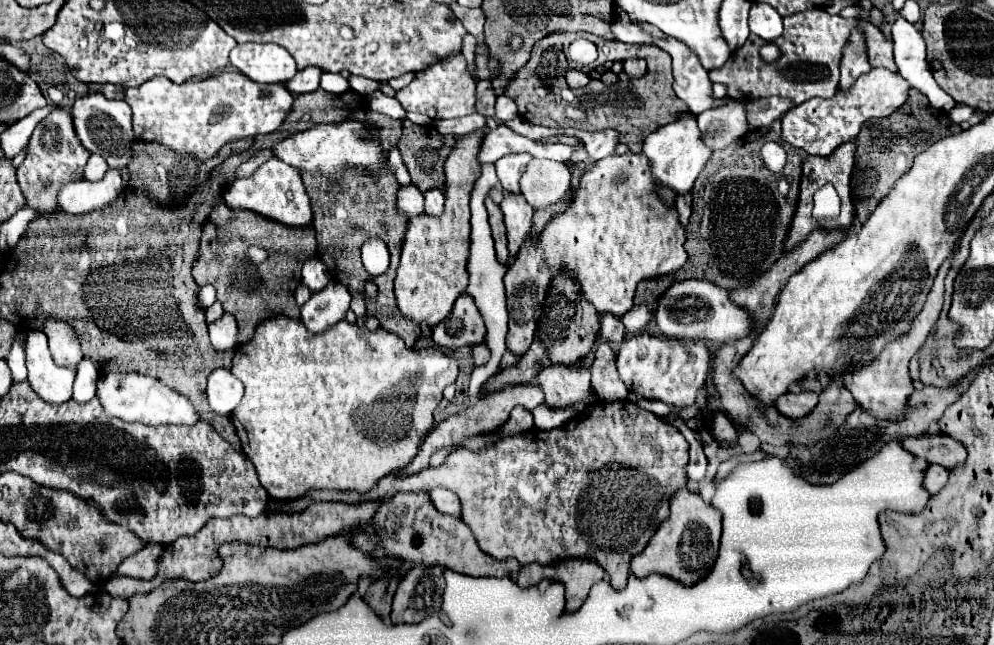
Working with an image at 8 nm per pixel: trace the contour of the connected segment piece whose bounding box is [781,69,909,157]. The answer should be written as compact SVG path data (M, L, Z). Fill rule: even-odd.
M871 69L863 77L859 77L853 87L847 93L837 91L831 99L809 99L801 105L795 105L781 117L781 123L785 123L785 129L781 137L809 155L831 155L835 147L839 147L845 141L851 141L857 137L861 125L869 117L887 117L895 109L899 109L907 101L907 89L909 83L889 69Z

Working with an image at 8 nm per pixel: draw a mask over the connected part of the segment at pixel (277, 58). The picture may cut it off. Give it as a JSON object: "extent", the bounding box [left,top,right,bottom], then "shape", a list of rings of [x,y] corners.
{"extent":[231,43,297,83],"shape":[[[245,43],[231,51],[231,63],[247,77],[257,83],[279,83],[289,81],[297,65],[293,57],[281,45]]]}

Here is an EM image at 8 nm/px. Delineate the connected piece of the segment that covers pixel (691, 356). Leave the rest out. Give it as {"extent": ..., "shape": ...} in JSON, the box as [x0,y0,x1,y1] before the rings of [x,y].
{"extent":[617,333,709,407],"shape":[[[643,333],[625,339],[619,345],[617,371],[631,393],[685,407],[695,403],[697,391],[705,385],[709,375],[709,359],[709,349],[701,341],[671,341]]]}

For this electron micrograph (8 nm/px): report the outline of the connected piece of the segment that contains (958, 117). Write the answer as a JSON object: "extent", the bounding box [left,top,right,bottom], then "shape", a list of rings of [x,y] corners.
{"extent":[949,105,973,125],"shape":[[[957,105],[957,107],[949,113],[949,121],[951,121],[951,123],[955,123],[955,125],[959,125],[959,123],[963,123],[963,121],[971,119],[971,115],[973,115],[973,107]]]}

